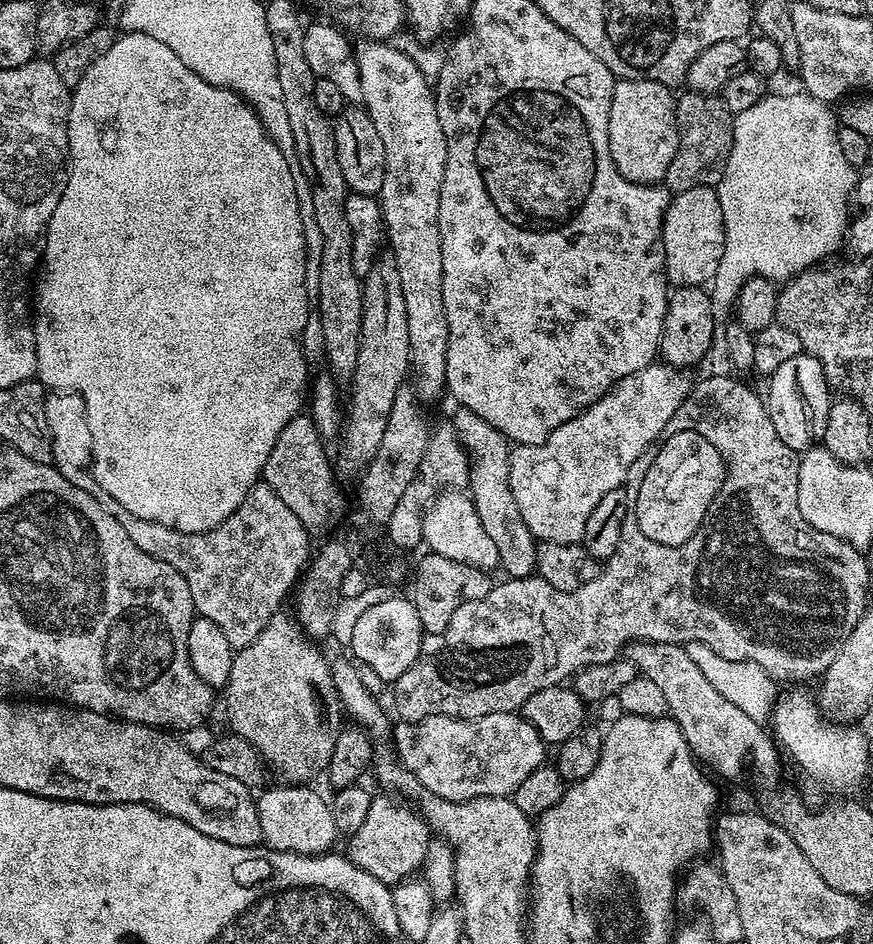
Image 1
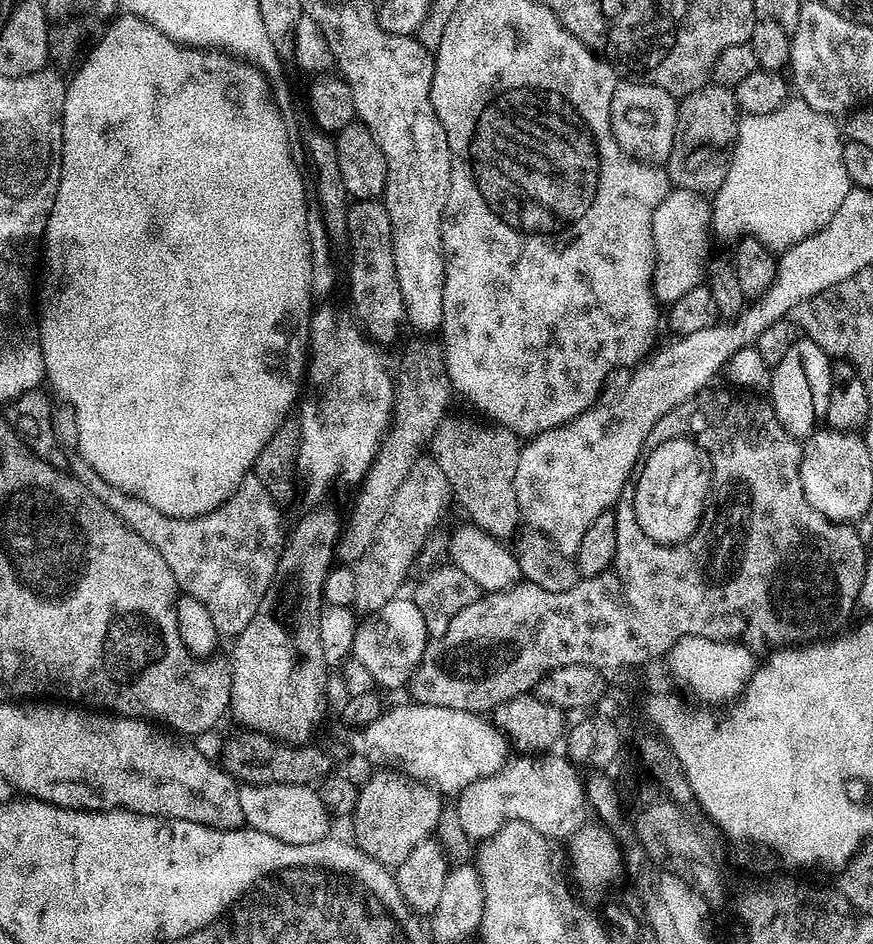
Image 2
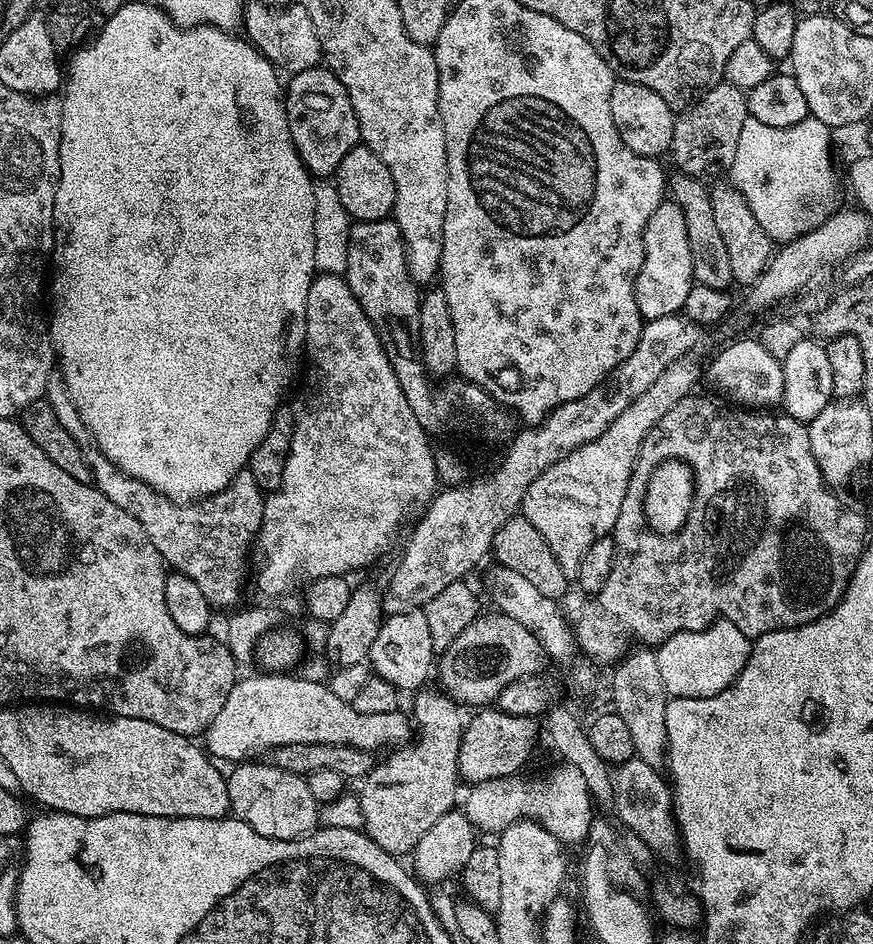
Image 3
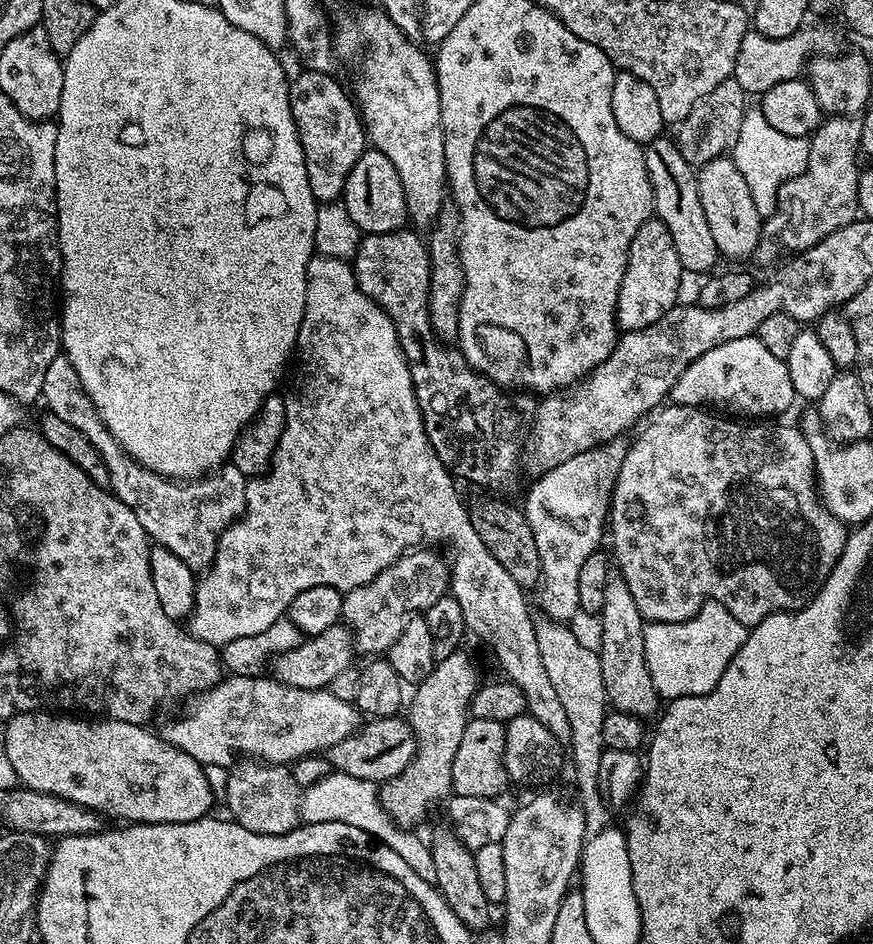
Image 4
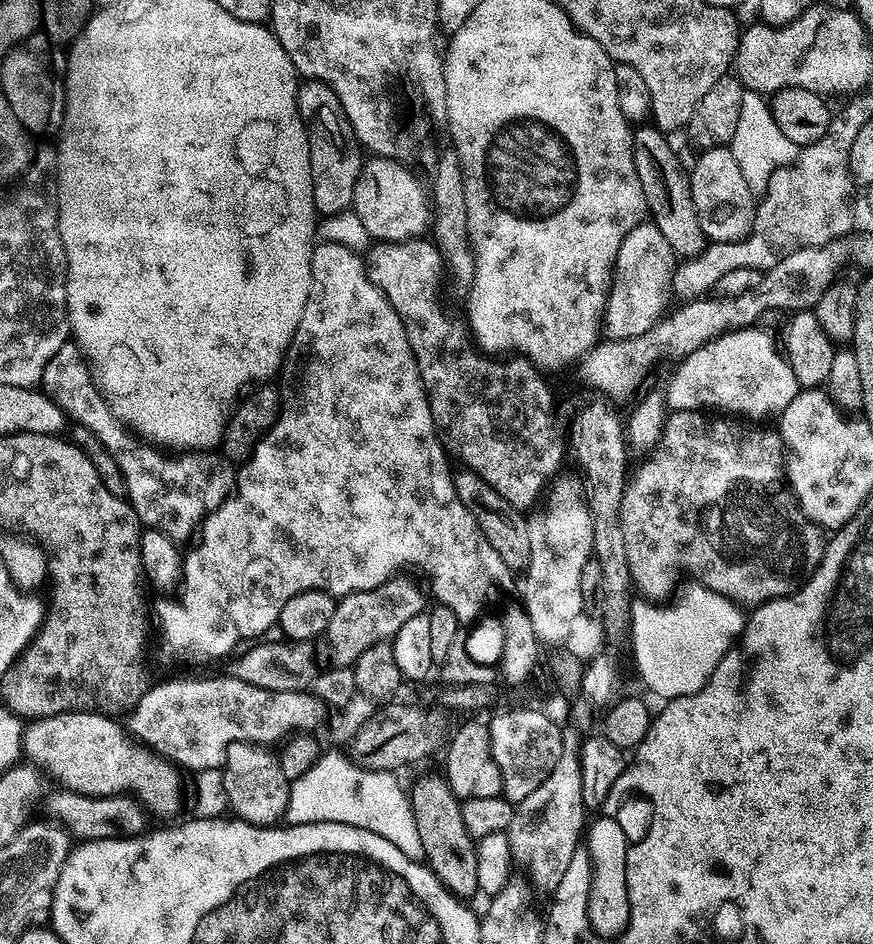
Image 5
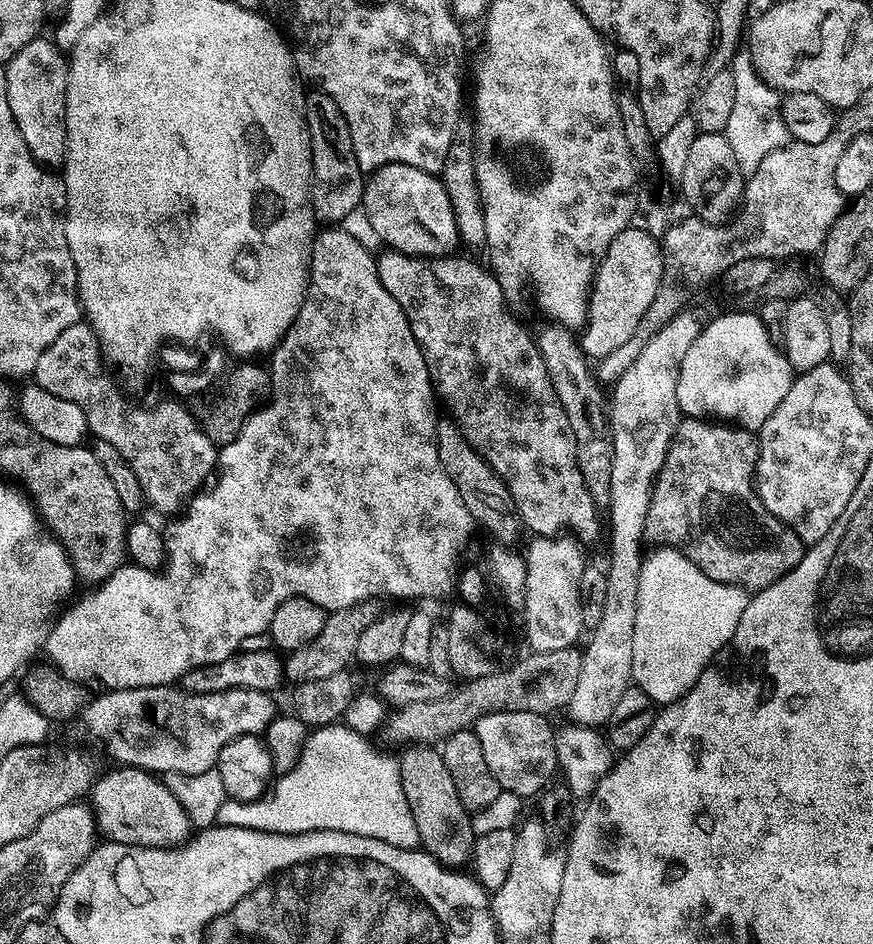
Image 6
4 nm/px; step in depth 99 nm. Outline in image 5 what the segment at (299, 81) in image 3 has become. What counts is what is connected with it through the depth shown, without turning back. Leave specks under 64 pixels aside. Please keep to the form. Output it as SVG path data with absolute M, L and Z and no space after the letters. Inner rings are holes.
M310 80L297 87L296 97L310 142L310 170L316 211L321 217L347 212L351 209L354 186L362 167L362 149L356 143L350 122L338 102L338 94L334 94L334 90L325 84Z

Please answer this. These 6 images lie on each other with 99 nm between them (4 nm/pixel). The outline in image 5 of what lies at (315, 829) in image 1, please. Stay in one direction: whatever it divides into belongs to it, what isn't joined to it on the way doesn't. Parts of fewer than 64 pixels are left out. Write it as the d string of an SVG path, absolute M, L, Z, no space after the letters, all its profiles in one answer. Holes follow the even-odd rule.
M234 742L224 751L222 771L226 788L228 808L247 824L272 826L285 815L288 808L290 782L282 774L279 759L272 756L267 747Z

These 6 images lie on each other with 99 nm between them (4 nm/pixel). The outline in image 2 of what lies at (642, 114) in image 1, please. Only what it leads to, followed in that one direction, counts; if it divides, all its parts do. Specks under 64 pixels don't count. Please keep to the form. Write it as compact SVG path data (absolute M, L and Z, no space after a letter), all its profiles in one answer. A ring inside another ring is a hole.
M621 79L617 83L612 101L610 102L610 122L612 133L618 142L618 146L627 156L632 157L642 164L660 166L665 163L674 146L674 130L676 129L677 97L671 96L666 90L662 90L653 84L641 84L639 80Z

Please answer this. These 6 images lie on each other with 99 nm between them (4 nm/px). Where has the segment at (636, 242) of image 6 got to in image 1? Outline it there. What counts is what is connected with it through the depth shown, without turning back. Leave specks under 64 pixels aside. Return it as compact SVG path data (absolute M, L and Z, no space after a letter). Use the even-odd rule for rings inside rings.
M694 186L694 190L682 190L673 195L664 215L662 242L669 285L676 288L704 288L711 285L726 246L722 202L715 187Z

